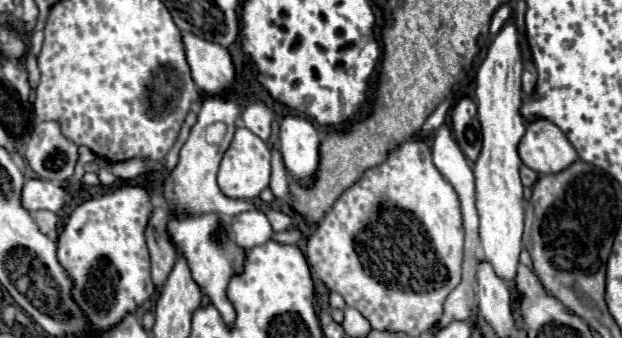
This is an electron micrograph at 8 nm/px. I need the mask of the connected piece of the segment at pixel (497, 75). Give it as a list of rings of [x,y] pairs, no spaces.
[[[509,20],[509,24],[505,24],[491,42],[487,58],[477,72],[475,98],[483,130],[483,150],[473,166],[477,186],[475,206],[479,212],[479,238],[483,246],[483,260],[489,262],[495,274],[505,282],[513,282],[517,278],[525,218],[525,196],[519,176],[519,168],[523,164],[519,158],[519,142],[525,134],[525,124],[519,114],[521,72],[523,66],[517,30],[513,20]]]

